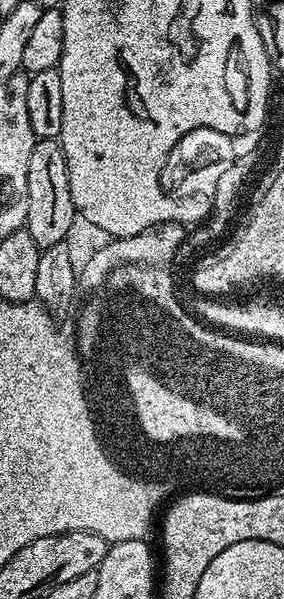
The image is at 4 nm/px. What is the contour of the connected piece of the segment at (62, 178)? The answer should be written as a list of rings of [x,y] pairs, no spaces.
[[[38,139],[34,151],[30,151],[28,164],[28,234],[41,251],[54,247],[54,243],[65,240],[70,223],[76,216],[76,205],[70,195],[70,175],[64,149],[56,139]]]

